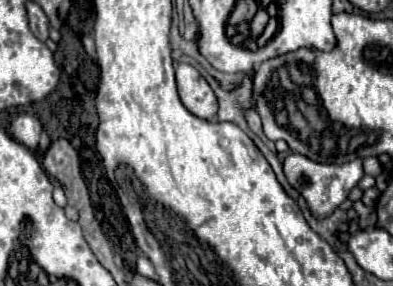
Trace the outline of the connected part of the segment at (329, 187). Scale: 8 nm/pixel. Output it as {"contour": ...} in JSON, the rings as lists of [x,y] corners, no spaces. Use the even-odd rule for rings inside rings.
{"contour":[[[291,154],[283,162],[283,174],[291,184],[291,188],[295,188],[305,198],[311,214],[315,218],[327,218],[343,200],[347,200],[349,190],[355,188],[357,182],[361,180],[363,168],[361,168],[361,160],[353,160],[345,164],[321,164],[309,160],[303,154]]]}

